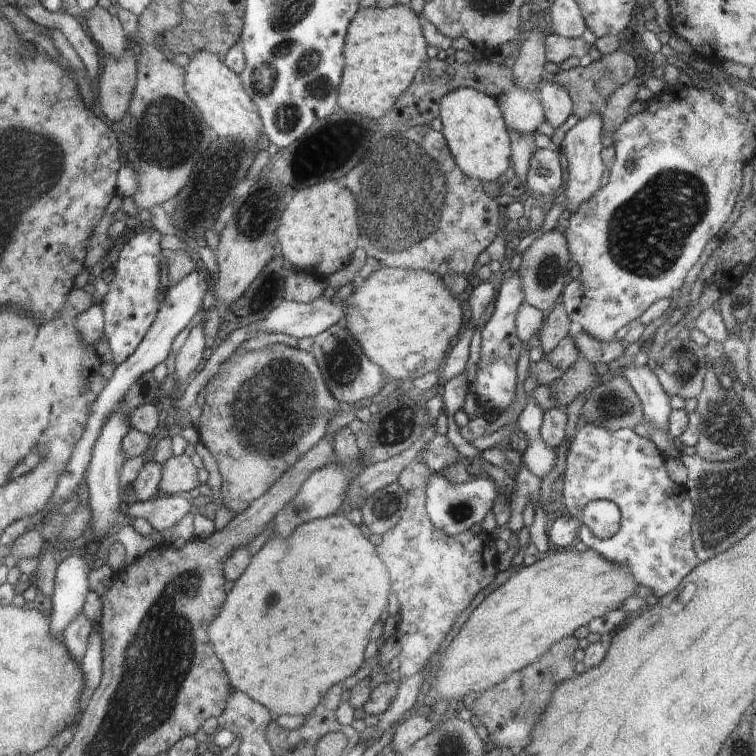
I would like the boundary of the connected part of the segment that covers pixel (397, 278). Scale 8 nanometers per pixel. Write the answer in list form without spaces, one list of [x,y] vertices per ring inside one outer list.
[[[380,267],[365,279],[362,286],[346,300],[348,315],[343,323],[353,332],[354,338],[361,344],[362,352],[369,357],[374,364],[385,369],[391,379],[414,380],[427,372],[432,372],[440,366],[444,360],[448,346],[456,334],[460,334],[460,322],[462,322],[462,306],[460,302],[450,294],[450,290],[444,286],[441,278],[432,272],[425,270],[406,270],[398,267]]]

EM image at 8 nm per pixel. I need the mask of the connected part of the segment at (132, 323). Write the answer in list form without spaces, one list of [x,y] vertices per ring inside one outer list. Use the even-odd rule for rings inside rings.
[[[149,228],[144,232],[140,232],[127,242],[119,250],[119,258],[107,273],[107,279],[110,290],[100,302],[102,312],[104,312],[103,334],[110,346],[110,352],[114,355],[113,362],[116,364],[124,363],[133,355],[133,352],[142,343],[145,335],[148,334],[150,328],[157,320],[158,310],[161,308],[162,298],[160,298],[160,264],[161,252],[160,238],[162,234],[154,228]]]

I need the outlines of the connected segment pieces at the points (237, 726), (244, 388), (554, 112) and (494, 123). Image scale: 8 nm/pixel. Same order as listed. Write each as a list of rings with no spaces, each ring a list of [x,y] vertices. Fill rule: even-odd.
[[[236,689],[228,696],[228,706],[225,706],[217,720],[220,728],[243,737],[254,734],[256,730],[266,732],[271,721],[270,715],[267,706]]]
[[[282,342],[269,344],[264,346],[264,348],[260,348],[260,350],[246,350],[246,348],[242,348],[240,345],[229,358],[220,365],[218,372],[209,380],[206,387],[204,387],[201,395],[201,401],[204,404],[202,406],[202,415],[197,420],[195,426],[197,428],[199,440],[205,444],[206,448],[210,450],[212,456],[216,459],[218,470],[220,470],[222,480],[224,480],[218,500],[221,506],[226,506],[228,510],[232,510],[235,514],[245,511],[253,500],[260,499],[290,467],[294,467],[313,447],[316,447],[317,444],[321,442],[322,436],[327,434],[326,424],[328,424],[328,420],[330,420],[332,416],[338,417],[338,413],[340,412],[340,404],[338,404],[338,400],[336,400],[329,391],[328,384],[324,384],[322,375],[323,373],[321,372],[320,365],[317,363],[317,358],[314,354],[310,354],[310,350],[302,352],[302,350],[296,350],[296,347],[285,345]],[[242,458],[248,458],[248,460],[250,460],[248,474],[242,476],[240,488],[232,488],[232,476],[234,476],[234,472],[232,472],[232,462],[240,464]]]
[[[546,82],[539,92],[546,121],[556,129],[566,121],[570,114],[573,114],[573,102],[570,95],[556,82]]]
[[[460,87],[442,97],[439,116],[443,126],[441,132],[445,136],[446,144],[449,145],[454,160],[466,176],[490,182],[490,180],[496,181],[496,178],[508,170],[508,166],[510,166],[510,140],[508,140],[508,130],[504,124],[505,118],[502,118],[502,112],[500,112],[498,102],[494,98],[490,98],[488,94],[478,92],[474,88]]]

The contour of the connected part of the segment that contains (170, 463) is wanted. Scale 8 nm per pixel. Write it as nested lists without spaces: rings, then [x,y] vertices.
[[[173,455],[161,464],[162,474],[159,490],[163,495],[188,494],[193,488],[199,487],[197,468],[191,457]]]

